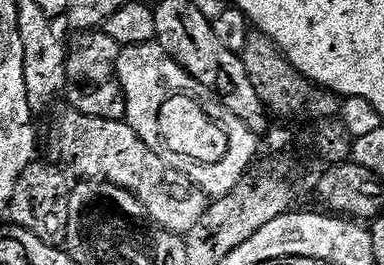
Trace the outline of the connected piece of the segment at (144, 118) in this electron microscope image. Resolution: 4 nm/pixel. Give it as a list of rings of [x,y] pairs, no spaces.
[[[156,43],[149,45],[128,45],[119,52],[116,58],[118,73],[116,69],[116,79],[121,82],[122,90],[126,96],[125,122],[132,126],[136,135],[144,139],[144,143],[152,141],[158,135],[158,125],[156,125],[156,115],[162,111],[162,105],[168,105],[178,93],[188,91],[192,85],[197,83],[180,67],[178,61],[173,61]]]

